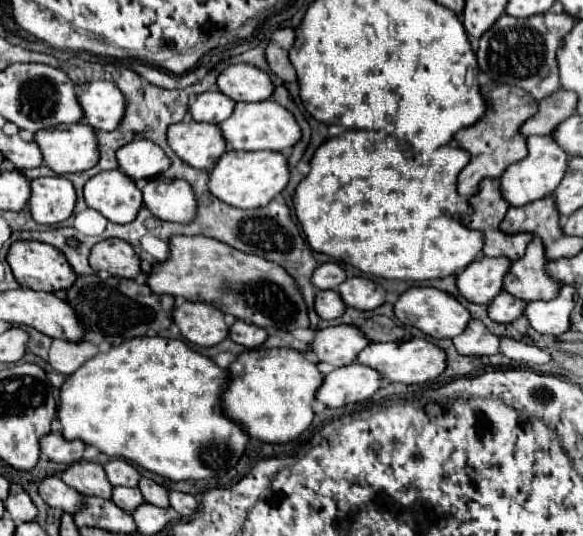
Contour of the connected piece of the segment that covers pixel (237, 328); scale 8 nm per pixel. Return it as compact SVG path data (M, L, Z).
M236 320L230 328L230 338L236 344L242 344L244 348L258 348L268 338L268 332L264 328L258 328L254 324L246 324L242 320Z

